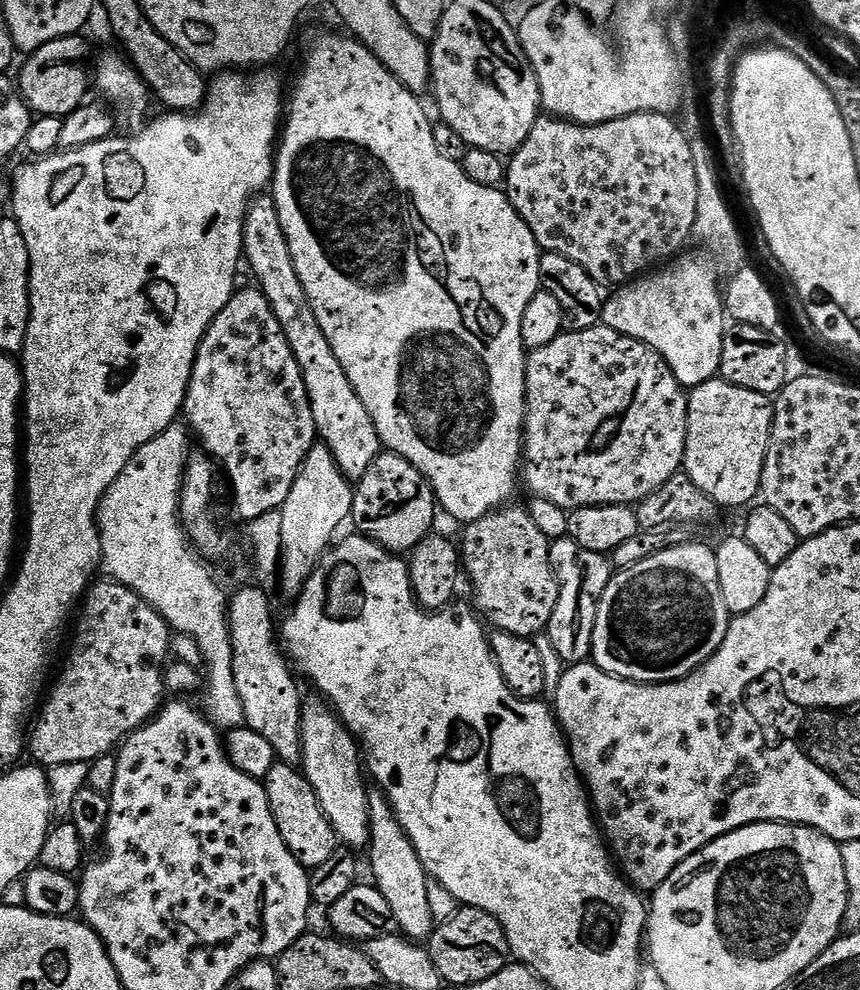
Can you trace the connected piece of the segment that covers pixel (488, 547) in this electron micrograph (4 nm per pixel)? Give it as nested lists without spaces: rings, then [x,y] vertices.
[[[501,506],[494,512],[487,512],[482,518],[471,521],[467,525],[468,528],[464,532],[464,544],[462,543],[462,568],[466,573],[466,580],[472,583],[472,596],[476,599],[476,604],[474,603],[474,608],[477,613],[493,629],[499,630],[501,632],[509,632],[515,636],[526,636],[529,638],[536,638],[547,629],[550,618],[554,614],[554,606],[558,606],[558,594],[560,593],[560,583],[556,580],[556,571],[552,569],[552,563],[550,562],[550,550],[548,537],[542,534],[542,530],[534,522],[531,511],[527,507],[524,508],[512,508],[513,506]]]

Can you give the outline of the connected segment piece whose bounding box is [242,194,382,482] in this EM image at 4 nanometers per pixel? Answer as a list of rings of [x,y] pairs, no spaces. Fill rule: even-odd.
[[[270,194],[253,196],[248,213],[244,215],[242,246],[246,268],[248,264],[256,279],[253,280],[255,287],[263,292],[266,302],[270,302],[270,310],[274,310],[274,318],[278,318],[286,334],[286,342],[290,342],[290,350],[302,370],[319,443],[325,444],[330,454],[334,454],[334,462],[338,462],[347,480],[360,480],[362,474],[370,470],[370,462],[374,462],[382,450],[378,430],[374,430],[374,422],[370,414],[366,414],[366,406],[362,406],[362,398],[358,398],[354,386],[350,386],[350,378],[346,378],[342,362],[334,358],[334,350],[330,350],[330,342],[326,342],[326,334],[322,334],[322,326],[318,326],[318,318],[314,318],[314,310],[306,298],[306,290],[302,290],[298,270],[294,270],[290,242],[286,242],[276,200]]]

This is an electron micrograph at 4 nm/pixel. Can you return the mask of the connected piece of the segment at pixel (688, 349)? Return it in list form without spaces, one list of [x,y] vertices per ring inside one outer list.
[[[684,256],[673,259],[671,262],[665,263],[663,266],[657,267],[655,270],[649,271],[647,274],[641,275],[635,280],[629,280],[628,283],[619,285],[615,289],[616,292],[610,295],[604,301],[604,315],[602,317],[603,327],[610,330],[618,330],[618,334],[626,334],[630,338],[634,338],[638,342],[642,342],[646,346],[650,346],[659,354],[666,362],[666,366],[670,366],[670,370],[674,374],[674,378],[685,390],[697,388],[700,384],[704,384],[707,380],[717,379],[720,363],[722,362],[722,338],[724,337],[724,329],[726,327],[726,309],[724,306],[724,297],[722,295],[722,284],[716,281],[716,268],[704,256]]]

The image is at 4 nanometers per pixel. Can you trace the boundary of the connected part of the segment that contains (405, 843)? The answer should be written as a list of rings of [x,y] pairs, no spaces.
[[[369,791],[368,810],[370,812],[370,838],[366,855],[368,855],[368,864],[372,867],[373,878],[371,879],[374,881],[374,887],[382,894],[382,898],[386,898],[386,903],[390,906],[393,925],[413,942],[427,941],[434,927],[428,893],[430,877],[424,871],[423,862],[418,858],[418,850],[414,850],[406,830],[402,830],[391,802],[385,798],[383,792]]]

